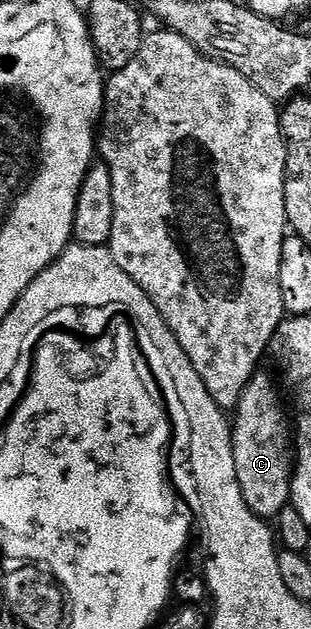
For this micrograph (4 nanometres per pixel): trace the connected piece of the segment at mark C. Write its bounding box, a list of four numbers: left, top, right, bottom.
[232,374,292,518]

